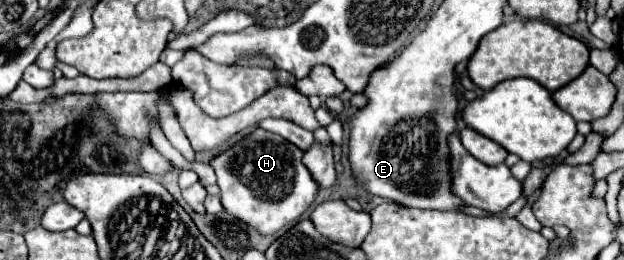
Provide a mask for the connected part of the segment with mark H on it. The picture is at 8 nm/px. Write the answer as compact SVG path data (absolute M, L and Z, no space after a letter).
M262 127L210 159L218 177L222 207L262 235L272 235L296 221L316 199L318 187L302 163L302 151Z

